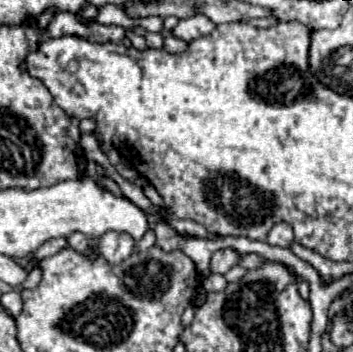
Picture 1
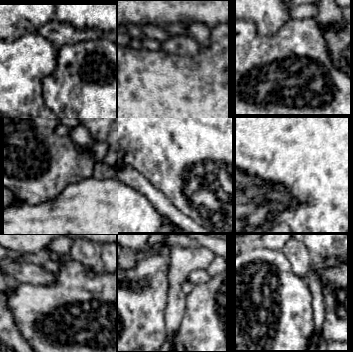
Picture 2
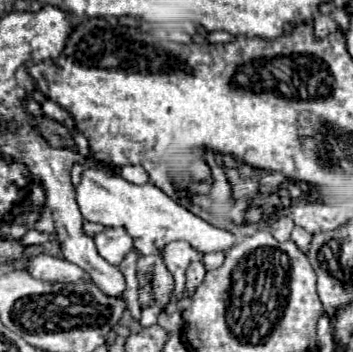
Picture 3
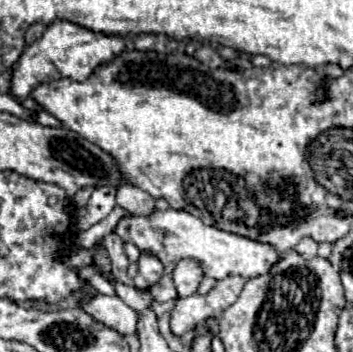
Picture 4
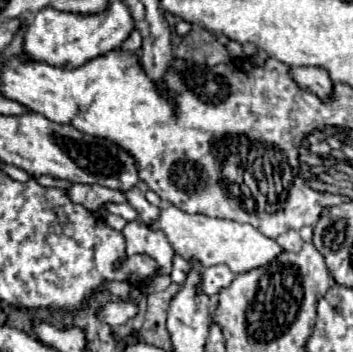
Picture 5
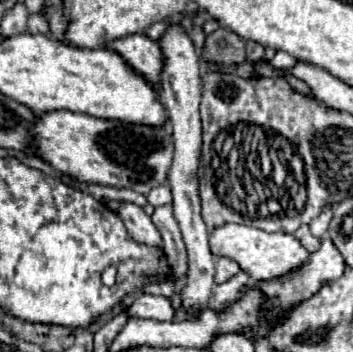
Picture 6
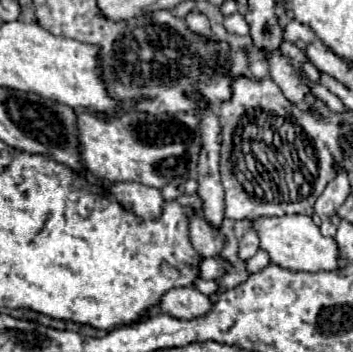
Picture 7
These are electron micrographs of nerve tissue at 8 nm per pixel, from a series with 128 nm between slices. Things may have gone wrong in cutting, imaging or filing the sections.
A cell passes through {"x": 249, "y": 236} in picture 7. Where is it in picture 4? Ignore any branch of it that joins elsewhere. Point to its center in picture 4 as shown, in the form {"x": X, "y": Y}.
{"x": 190, "y": 311}

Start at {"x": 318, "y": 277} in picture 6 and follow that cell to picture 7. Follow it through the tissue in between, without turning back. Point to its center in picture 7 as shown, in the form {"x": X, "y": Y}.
{"x": 352, "y": 243}

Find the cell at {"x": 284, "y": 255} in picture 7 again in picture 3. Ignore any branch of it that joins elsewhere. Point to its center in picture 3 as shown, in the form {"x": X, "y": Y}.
{"x": 153, "y": 218}

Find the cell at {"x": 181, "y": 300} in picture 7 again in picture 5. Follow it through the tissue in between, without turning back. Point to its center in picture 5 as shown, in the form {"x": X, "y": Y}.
{"x": 116, "y": 313}

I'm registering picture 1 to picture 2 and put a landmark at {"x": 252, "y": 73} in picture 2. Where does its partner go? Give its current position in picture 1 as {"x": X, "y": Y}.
{"x": 250, "y": 77}

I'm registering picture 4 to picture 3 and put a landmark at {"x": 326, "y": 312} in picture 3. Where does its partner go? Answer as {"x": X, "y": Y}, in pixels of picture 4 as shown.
{"x": 351, "y": 329}

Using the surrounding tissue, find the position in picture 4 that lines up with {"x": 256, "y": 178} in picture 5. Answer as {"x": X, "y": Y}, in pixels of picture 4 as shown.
{"x": 271, "y": 186}

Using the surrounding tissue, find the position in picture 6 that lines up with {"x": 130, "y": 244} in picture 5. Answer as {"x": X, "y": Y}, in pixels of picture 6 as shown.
{"x": 132, "y": 239}

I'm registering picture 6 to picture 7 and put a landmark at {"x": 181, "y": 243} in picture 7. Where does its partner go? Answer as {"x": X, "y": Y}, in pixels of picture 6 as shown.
{"x": 160, "y": 252}

